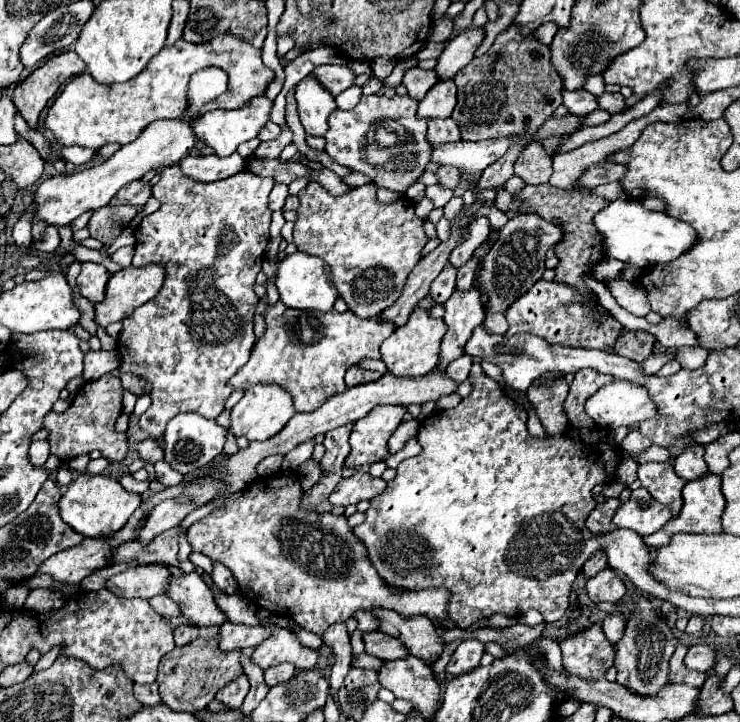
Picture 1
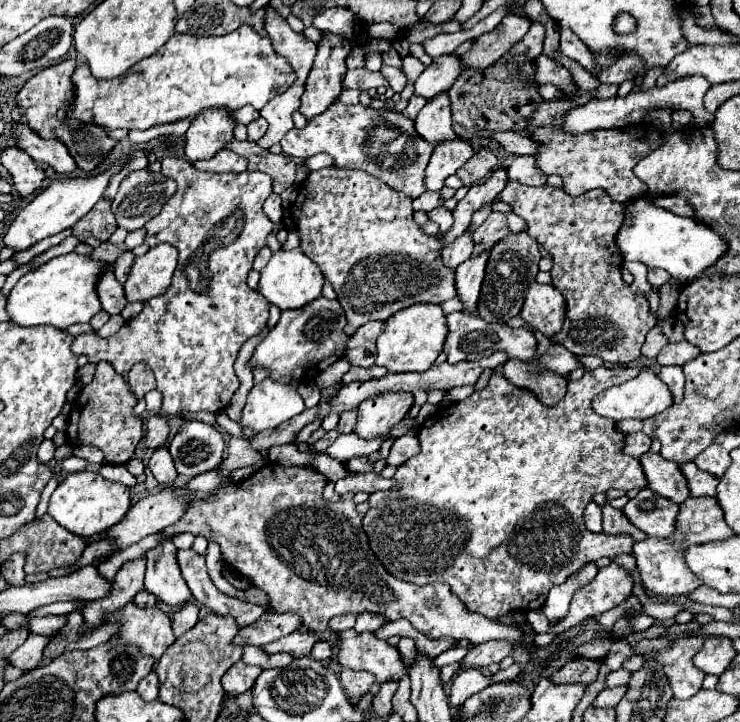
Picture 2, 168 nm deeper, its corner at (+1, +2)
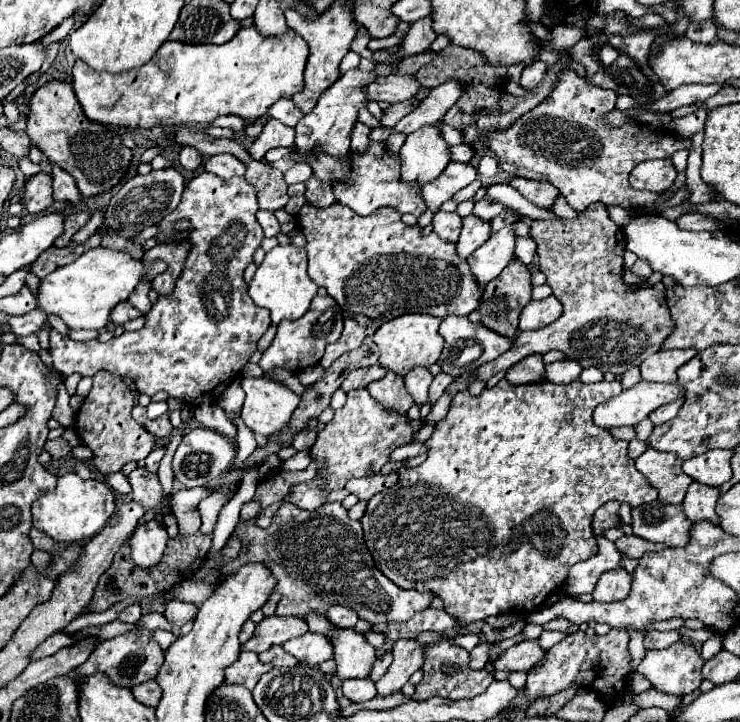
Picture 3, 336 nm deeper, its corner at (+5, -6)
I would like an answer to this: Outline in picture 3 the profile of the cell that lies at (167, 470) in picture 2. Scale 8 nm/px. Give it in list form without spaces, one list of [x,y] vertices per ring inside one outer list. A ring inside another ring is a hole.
[[[158,447],[158,449],[150,451],[150,455],[144,459],[144,461],[146,461],[146,469],[148,469],[148,471],[152,471],[152,473],[156,473],[156,471],[158,471],[158,463],[160,463],[160,459],[162,459],[162,455],[164,455],[164,447]]]

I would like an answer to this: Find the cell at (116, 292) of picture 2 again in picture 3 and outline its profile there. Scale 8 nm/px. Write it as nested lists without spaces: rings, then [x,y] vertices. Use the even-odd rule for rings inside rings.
[[[124,301],[124,303],[118,303],[116,307],[114,307],[114,315],[112,315],[112,323],[116,323],[116,325],[124,325],[126,321],[130,321],[130,319],[136,319],[136,317],[140,317],[142,313],[138,311],[138,309],[134,309],[128,301]]]

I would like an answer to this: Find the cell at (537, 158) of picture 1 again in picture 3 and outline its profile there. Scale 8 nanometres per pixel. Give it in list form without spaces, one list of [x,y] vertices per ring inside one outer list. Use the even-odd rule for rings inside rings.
[[[516,177],[510,181],[510,185],[518,193],[522,193],[522,197],[526,197],[528,201],[532,201],[534,205],[544,207],[544,209],[550,209],[558,197],[556,187],[552,187],[550,183],[544,183],[544,181],[528,181],[528,179]]]

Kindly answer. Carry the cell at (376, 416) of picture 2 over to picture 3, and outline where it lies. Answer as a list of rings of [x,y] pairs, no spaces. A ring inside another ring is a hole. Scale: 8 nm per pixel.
[[[392,371],[384,375],[384,379],[378,379],[376,383],[368,385],[370,395],[382,403],[384,407],[390,407],[398,415],[406,415],[406,411],[412,407],[414,399],[404,387],[404,379]]]

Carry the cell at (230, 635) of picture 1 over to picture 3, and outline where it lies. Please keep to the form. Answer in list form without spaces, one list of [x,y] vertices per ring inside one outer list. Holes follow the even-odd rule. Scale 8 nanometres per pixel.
[[[278,615],[264,617],[256,625],[254,637],[248,643],[244,643],[242,649],[262,653],[274,645],[282,645],[294,637],[300,637],[306,631],[308,631],[308,625],[300,617],[278,617]]]

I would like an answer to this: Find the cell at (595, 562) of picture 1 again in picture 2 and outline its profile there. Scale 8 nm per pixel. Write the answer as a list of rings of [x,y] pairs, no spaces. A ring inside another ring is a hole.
[[[586,563],[576,575],[570,575],[566,583],[562,583],[560,587],[552,587],[546,603],[544,603],[544,615],[548,617],[548,621],[554,625],[554,623],[560,623],[566,615],[568,615],[568,607],[570,607],[570,601],[574,597],[574,593],[588,585],[598,573],[598,567],[596,563]]]

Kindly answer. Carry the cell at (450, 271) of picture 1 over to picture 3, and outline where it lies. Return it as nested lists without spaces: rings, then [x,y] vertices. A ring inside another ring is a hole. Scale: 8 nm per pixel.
[[[476,215],[464,217],[462,233],[458,239],[458,255],[468,257],[472,251],[476,251],[488,237],[490,237],[490,221],[484,221]]]

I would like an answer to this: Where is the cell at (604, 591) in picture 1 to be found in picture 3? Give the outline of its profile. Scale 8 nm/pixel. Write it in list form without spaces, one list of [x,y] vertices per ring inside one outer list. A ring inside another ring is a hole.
[[[610,569],[606,573],[602,573],[592,597],[594,601],[602,601],[602,603],[612,603],[612,601],[622,601],[630,595],[630,583],[632,583],[632,575],[622,569]]]

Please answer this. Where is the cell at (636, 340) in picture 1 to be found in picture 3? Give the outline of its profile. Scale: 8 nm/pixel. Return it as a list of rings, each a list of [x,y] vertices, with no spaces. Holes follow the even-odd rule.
[[[594,203],[570,221],[534,221],[530,235],[538,243],[540,271],[546,275],[546,283],[552,287],[554,295],[562,301],[564,313],[548,327],[522,331],[504,355],[478,369],[478,379],[488,381],[526,355],[544,355],[552,349],[562,351],[582,367],[598,367],[612,375],[622,375],[638,367],[648,355],[660,351],[664,339],[676,327],[668,311],[666,295],[656,293],[652,287],[632,291],[622,281],[626,251],[624,231],[610,221],[606,205]]]

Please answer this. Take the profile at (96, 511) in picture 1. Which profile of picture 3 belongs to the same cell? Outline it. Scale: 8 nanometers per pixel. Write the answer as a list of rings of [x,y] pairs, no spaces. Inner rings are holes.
[[[66,473],[58,477],[54,493],[42,491],[40,497],[32,503],[32,519],[34,527],[50,535],[54,541],[80,543],[96,535],[110,515],[114,513],[114,493],[112,489],[98,479],[80,479],[76,473]]]

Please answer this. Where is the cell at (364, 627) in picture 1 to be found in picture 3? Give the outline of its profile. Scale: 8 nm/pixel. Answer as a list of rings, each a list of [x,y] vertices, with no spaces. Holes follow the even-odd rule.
[[[440,641],[440,643],[432,643],[426,647],[426,665],[422,665],[422,671],[424,671],[424,677],[422,681],[416,685],[416,693],[412,695],[412,699],[416,701],[424,701],[424,699],[430,699],[430,697],[446,697],[446,699],[470,699],[470,697],[476,697],[480,695],[492,681],[492,673],[486,671],[486,669],[478,669],[478,671],[472,671],[468,667],[468,651],[458,647],[458,645],[452,645],[448,641]]]

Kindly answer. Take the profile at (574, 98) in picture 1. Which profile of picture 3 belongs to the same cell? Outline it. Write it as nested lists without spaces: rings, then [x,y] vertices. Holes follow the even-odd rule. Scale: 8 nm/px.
[[[536,61],[534,65],[530,65],[530,67],[526,67],[522,71],[522,77],[520,77],[518,85],[522,89],[532,89],[532,87],[536,87],[536,83],[540,83],[540,79],[544,77],[544,73],[546,73],[546,63]]]

